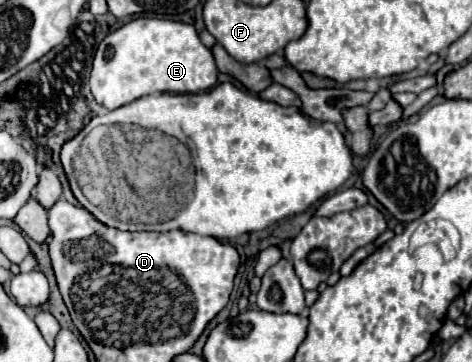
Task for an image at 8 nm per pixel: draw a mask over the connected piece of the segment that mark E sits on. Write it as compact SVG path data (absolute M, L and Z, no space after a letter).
M135 18L107 34L99 44L89 86L93 98L107 110L113 110L157 92L205 92L215 86L215 82L215 58L199 40L193 24L161 18Z

